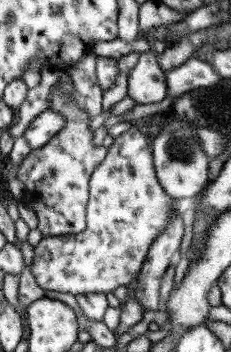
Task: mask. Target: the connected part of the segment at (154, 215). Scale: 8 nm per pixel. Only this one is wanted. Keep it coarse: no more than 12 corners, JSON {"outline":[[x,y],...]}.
{"outline":[[147,139],[106,142],[85,229],[34,248],[35,283],[109,293],[133,282],[175,200]]}

